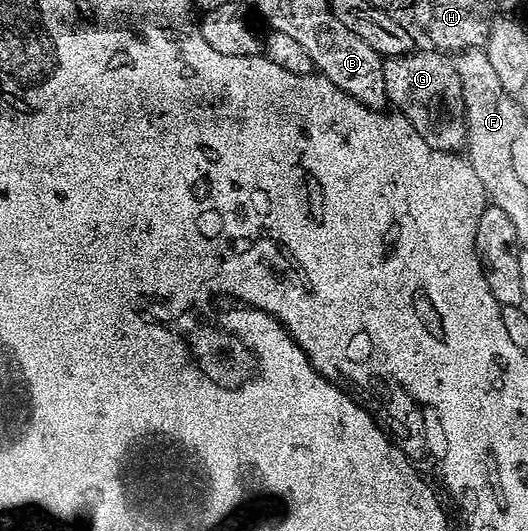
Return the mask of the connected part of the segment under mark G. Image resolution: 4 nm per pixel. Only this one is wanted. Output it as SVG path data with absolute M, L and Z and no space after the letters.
M415 49L408 55L382 60L382 76L389 106L402 115L432 145L441 151L461 152L466 146L466 120L462 113L462 86L453 62L437 49Z

